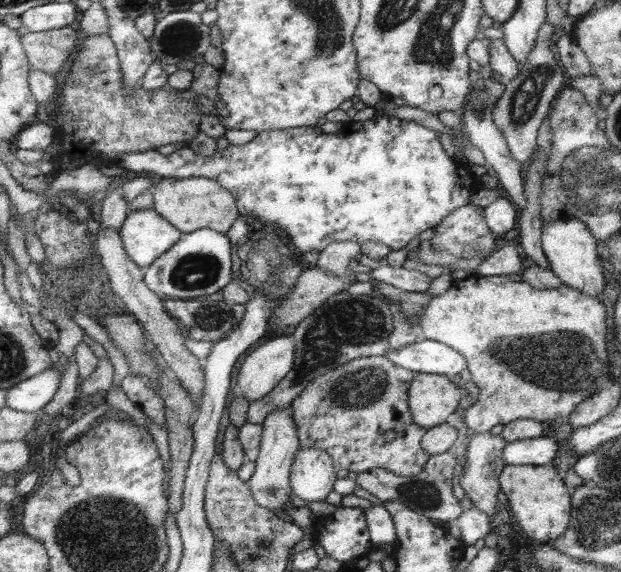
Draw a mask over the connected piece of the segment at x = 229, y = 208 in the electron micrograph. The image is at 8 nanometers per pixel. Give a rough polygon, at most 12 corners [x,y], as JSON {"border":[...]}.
{"border":[[162,178],[153,209],[183,233],[226,234],[236,197],[213,178]]}

